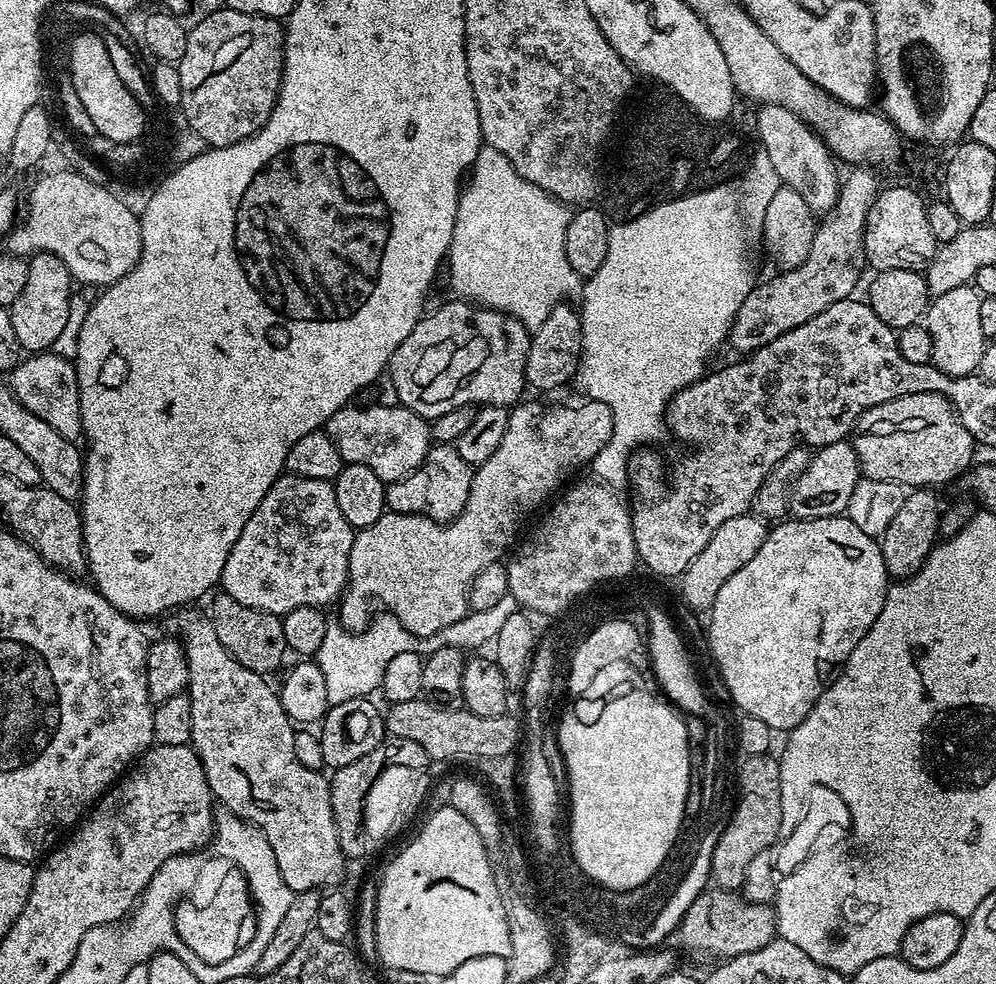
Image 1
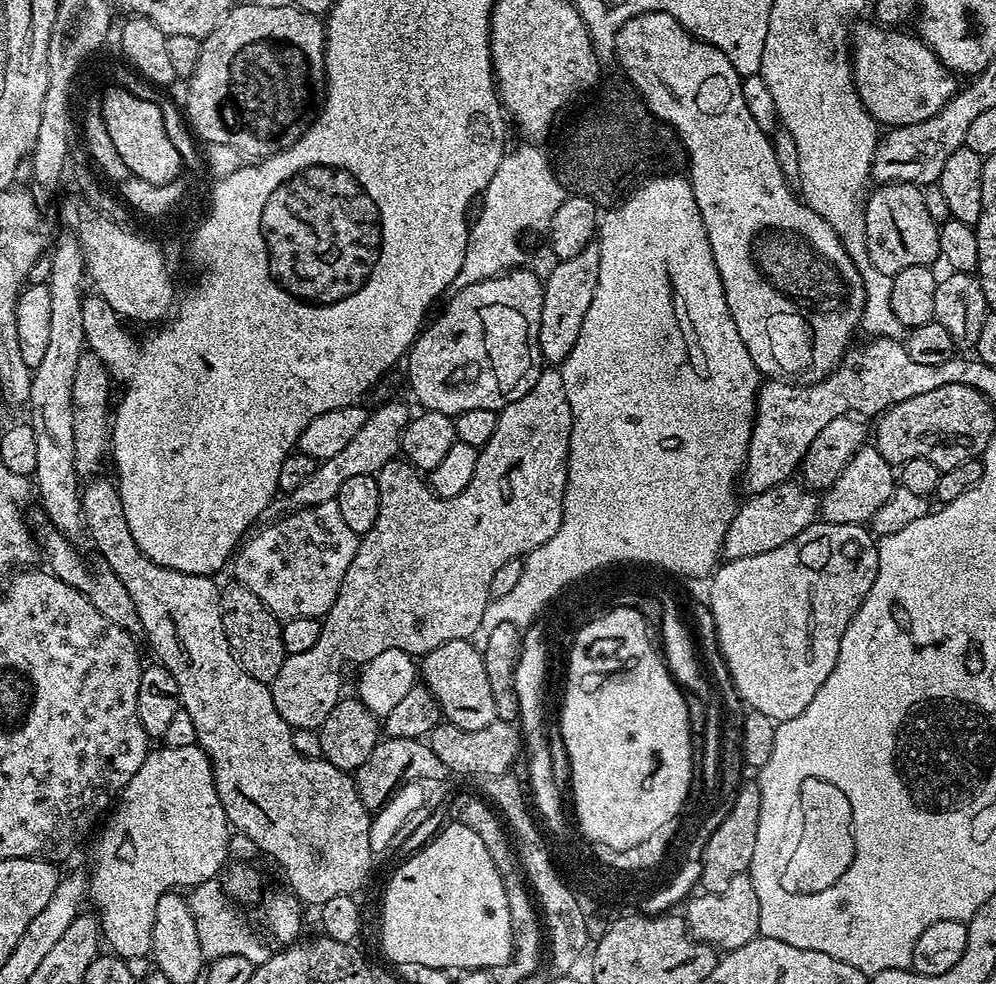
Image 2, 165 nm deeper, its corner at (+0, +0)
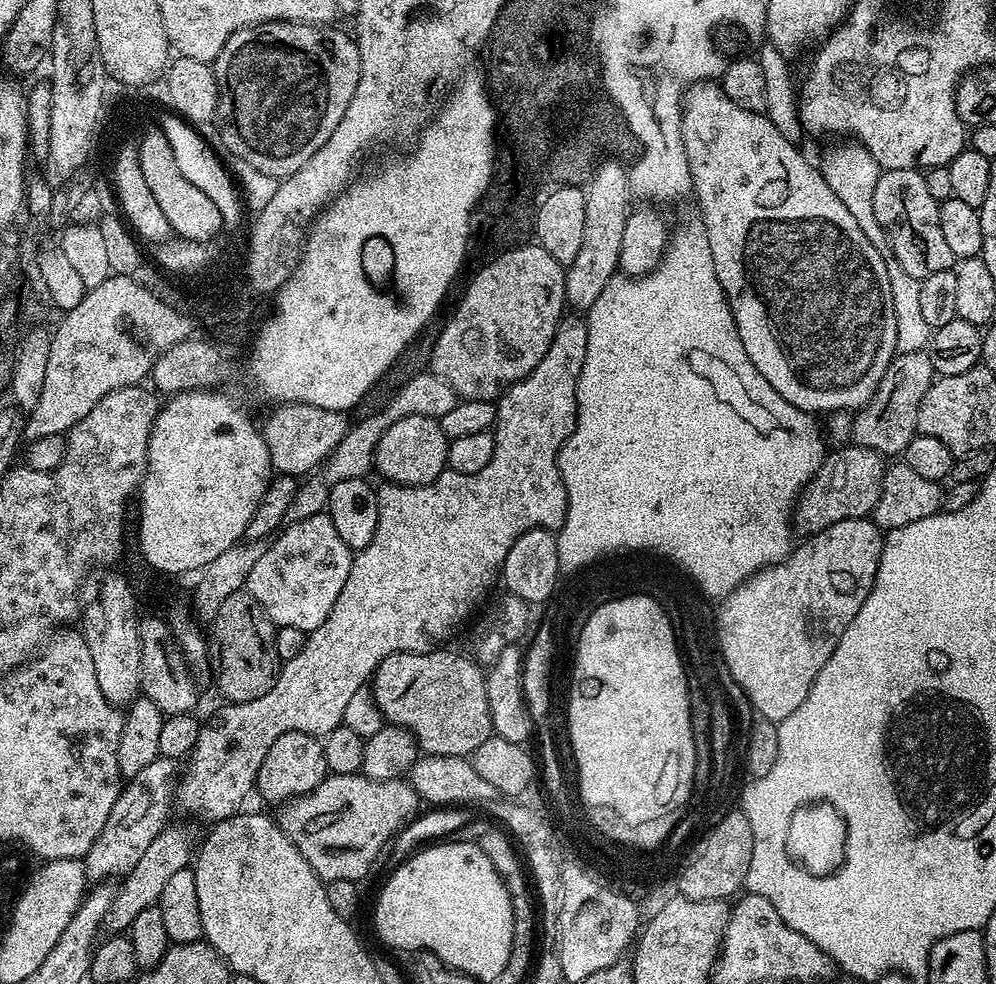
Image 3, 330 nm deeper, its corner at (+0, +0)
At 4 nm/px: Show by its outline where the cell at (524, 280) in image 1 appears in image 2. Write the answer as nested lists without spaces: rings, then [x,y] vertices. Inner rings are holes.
[[[524,142],[521,148],[505,151],[504,157],[498,162],[498,170],[494,170],[494,178],[484,188],[480,203],[482,208],[468,231],[466,258],[462,262],[462,270],[458,278],[454,278],[453,289],[465,288],[474,282],[484,281],[490,277],[499,276],[505,271],[519,267],[525,263],[520,238],[526,232],[544,232],[551,224],[554,213],[562,206],[566,190],[561,186],[551,161],[539,149],[540,146],[532,142]]]

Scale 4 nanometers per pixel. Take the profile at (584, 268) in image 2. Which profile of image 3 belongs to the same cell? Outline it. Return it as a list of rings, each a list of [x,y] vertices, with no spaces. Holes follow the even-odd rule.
[[[612,160],[605,164],[597,163],[584,188],[584,197],[586,223],[582,230],[582,247],[564,273],[564,299],[567,307],[572,310],[586,310],[594,306],[594,302],[598,302],[598,294],[602,294],[612,277],[617,275],[622,250],[622,230],[626,230],[630,211],[628,203],[634,200],[634,193],[628,187],[626,168]]]

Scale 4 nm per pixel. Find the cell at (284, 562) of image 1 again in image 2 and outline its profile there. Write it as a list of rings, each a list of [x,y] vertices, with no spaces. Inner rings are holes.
[[[336,499],[289,511],[268,523],[272,524],[266,525],[261,532],[253,531],[236,549],[230,564],[230,572],[232,568],[233,574],[236,575],[233,576],[235,583],[252,591],[277,618],[323,618],[338,598],[342,578],[346,578],[346,570],[350,570],[350,562],[354,562],[360,537],[354,530],[350,530],[350,526],[346,526]]]

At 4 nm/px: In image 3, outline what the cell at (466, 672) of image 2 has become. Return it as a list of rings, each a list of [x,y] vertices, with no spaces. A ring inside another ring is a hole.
[[[444,651],[395,652],[394,654],[390,654],[376,668],[370,681],[370,689],[377,709],[381,712],[383,719],[389,724],[396,724],[398,727],[406,729],[407,732],[411,732],[413,738],[416,740],[416,747],[421,753],[430,756],[462,756],[468,758],[471,757],[474,750],[478,750],[478,746],[482,746],[482,742],[486,742],[486,738],[490,738],[494,734],[492,730],[492,719],[490,718],[490,702],[486,702],[486,682],[484,681],[486,672],[475,659],[469,658],[467,655],[465,655],[466,657],[459,656],[456,652]]]

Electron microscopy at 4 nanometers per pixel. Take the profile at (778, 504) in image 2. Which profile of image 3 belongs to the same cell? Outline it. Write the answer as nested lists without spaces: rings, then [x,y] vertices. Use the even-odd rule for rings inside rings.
[[[847,446],[829,451],[810,483],[804,485],[804,491],[796,502],[795,531],[811,534],[826,530],[834,522],[867,517],[880,501],[885,467],[885,457],[869,448]]]

